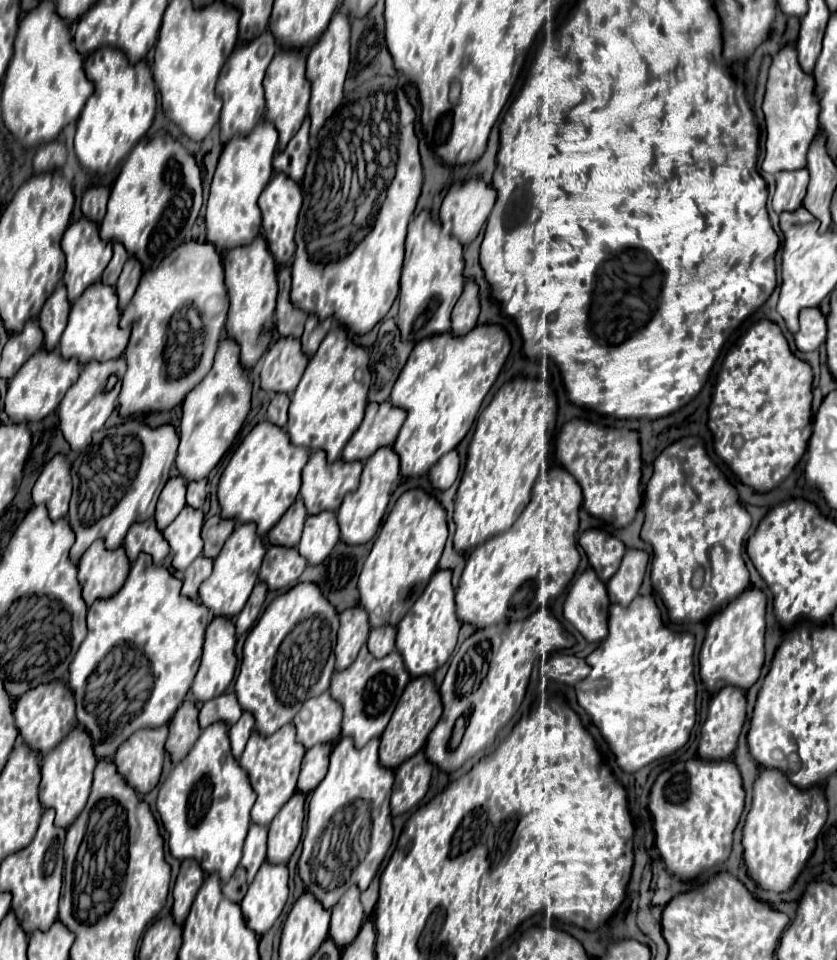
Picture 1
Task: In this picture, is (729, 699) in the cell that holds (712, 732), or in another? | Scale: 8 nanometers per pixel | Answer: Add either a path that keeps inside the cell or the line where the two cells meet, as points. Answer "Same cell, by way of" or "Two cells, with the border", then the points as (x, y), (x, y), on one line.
Same cell, by way of (715, 738)

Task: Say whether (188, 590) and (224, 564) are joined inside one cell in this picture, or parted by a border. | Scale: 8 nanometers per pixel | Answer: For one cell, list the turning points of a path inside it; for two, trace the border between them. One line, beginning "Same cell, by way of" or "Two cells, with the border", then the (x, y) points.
Two cells, with the border (197, 601), (198, 590), (200, 589), (200, 586), (212, 575), (214, 560)

